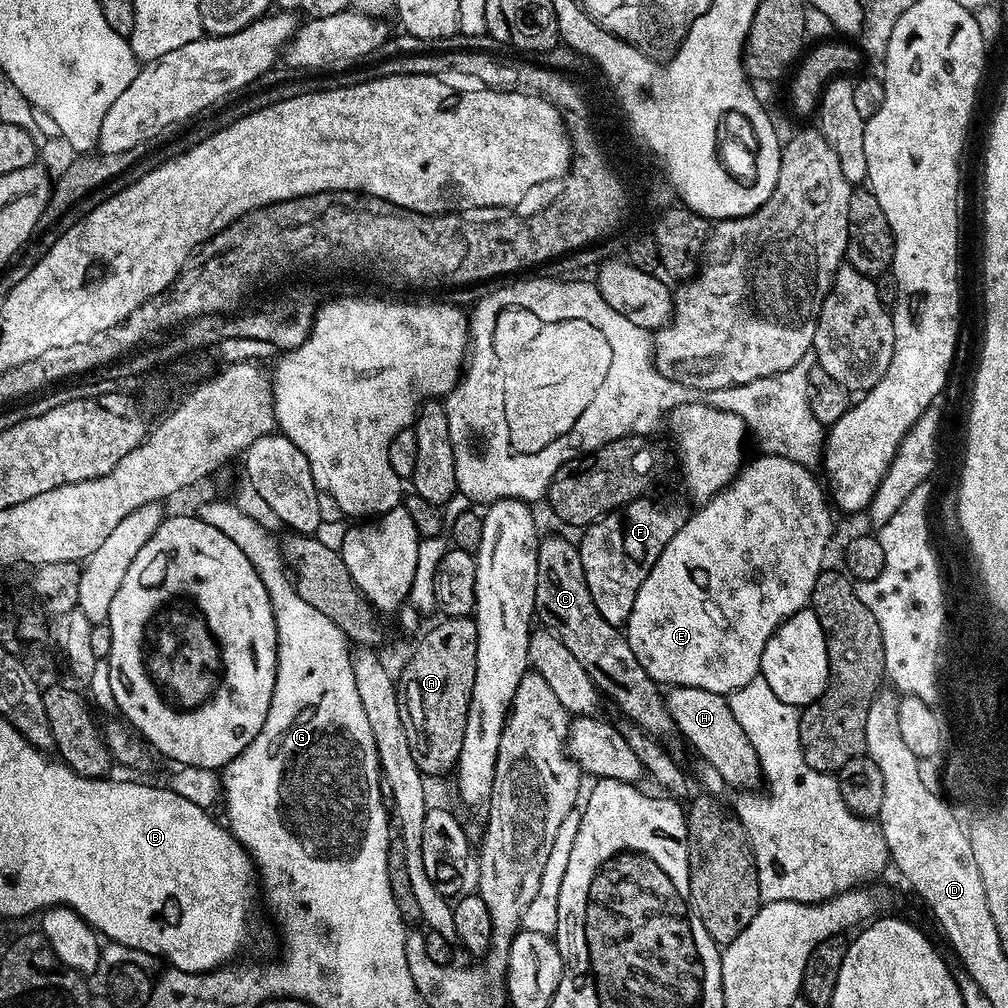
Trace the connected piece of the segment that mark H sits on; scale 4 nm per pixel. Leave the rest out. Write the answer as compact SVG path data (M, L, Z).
M672 686L667 689L666 699L670 718L676 723L676 732L688 739L689 746L700 755L703 763L714 766L714 770L722 774L729 789L756 790L761 787L760 759L758 754L754 754L754 746L750 746L750 738L746 738L746 730L738 726L725 693L694 686Z

